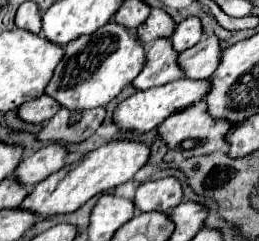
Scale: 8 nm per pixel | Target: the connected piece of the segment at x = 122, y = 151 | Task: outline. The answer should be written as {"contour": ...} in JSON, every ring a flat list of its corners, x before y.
{"contour":[[129,140,109,142,101,148,85,154,85,158,81,158,81,162,73,170,69,168,63,178,61,178,61,170,59,170,59,172,53,172,49,178,41,180,19,204,19,210,33,212,37,216,37,220,45,220,45,218,51,218,57,214,71,214,71,212,79,210,93,196,109,192,115,186,131,180,133,174,145,166,147,160,149,160,147,144,129,142]]}

